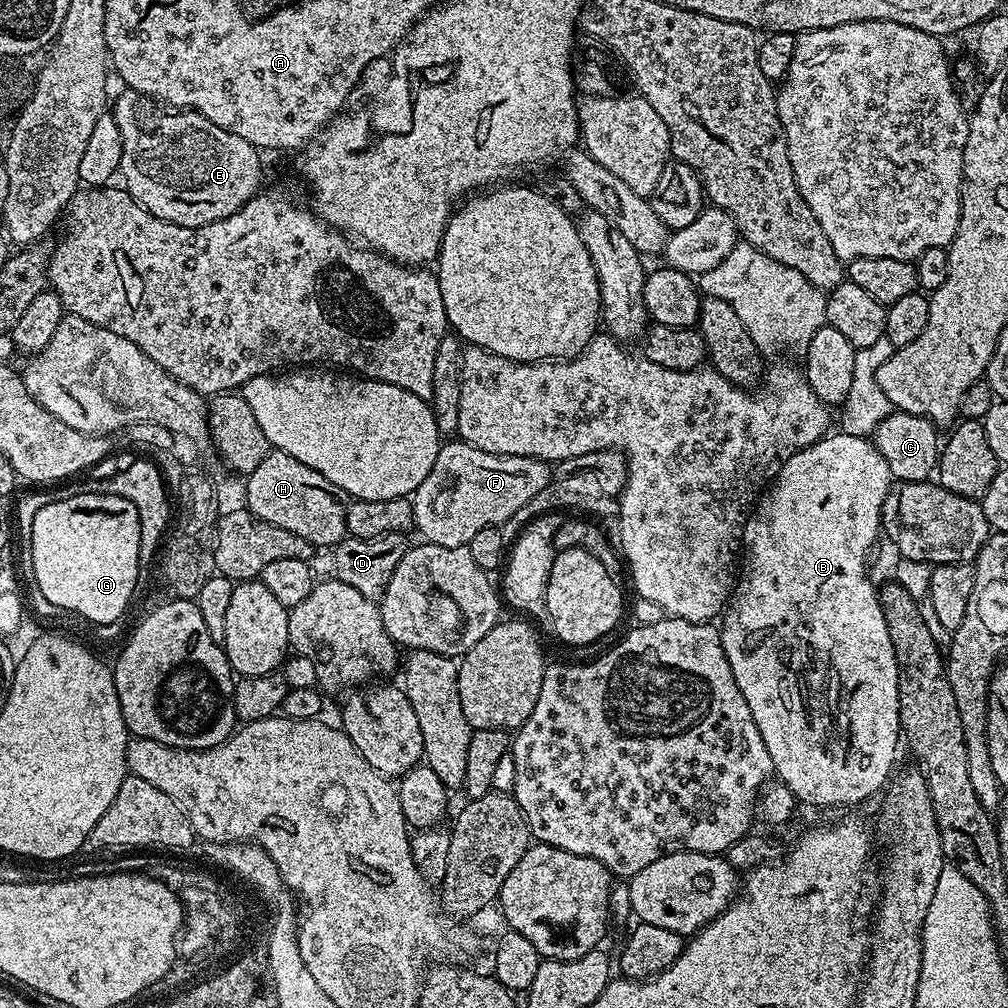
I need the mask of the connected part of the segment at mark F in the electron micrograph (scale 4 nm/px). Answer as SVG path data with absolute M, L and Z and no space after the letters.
M456 438L451 442L441 443L438 458L434 458L434 466L430 466L430 474L422 478L410 499L412 502L412 522L415 531L420 531L425 541L438 546L453 548L467 546L470 538L478 534L478 530L495 528L506 523L512 514L517 513L522 506L538 494L536 488L542 490L540 484L546 486L553 479L554 472L543 460L535 460L532 456L499 456L486 450L478 450L474 446Z

